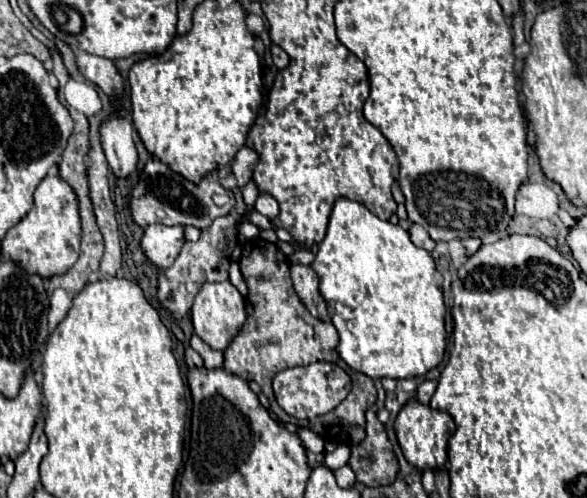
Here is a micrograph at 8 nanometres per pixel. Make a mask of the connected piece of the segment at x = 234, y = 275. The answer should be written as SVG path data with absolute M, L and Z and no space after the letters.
M232 261L229 268L229 280L242 294L244 298L247 298L247 285L241 274L238 262Z

